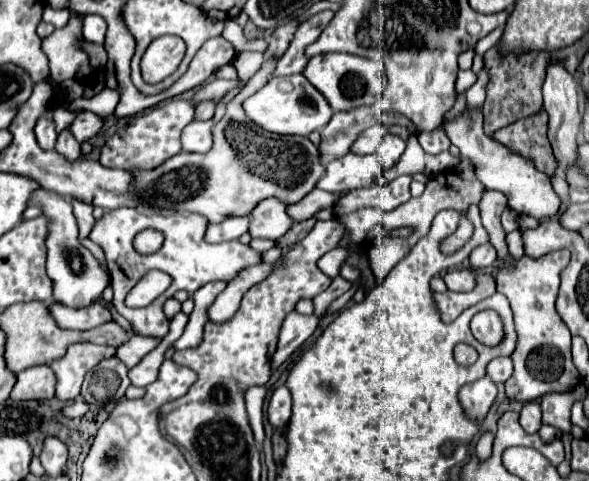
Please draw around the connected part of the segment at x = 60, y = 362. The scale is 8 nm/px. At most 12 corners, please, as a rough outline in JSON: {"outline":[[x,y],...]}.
{"outline":[[74,342],[48,366],[56,398],[74,400],[84,374],[112,358],[112,346]]}

